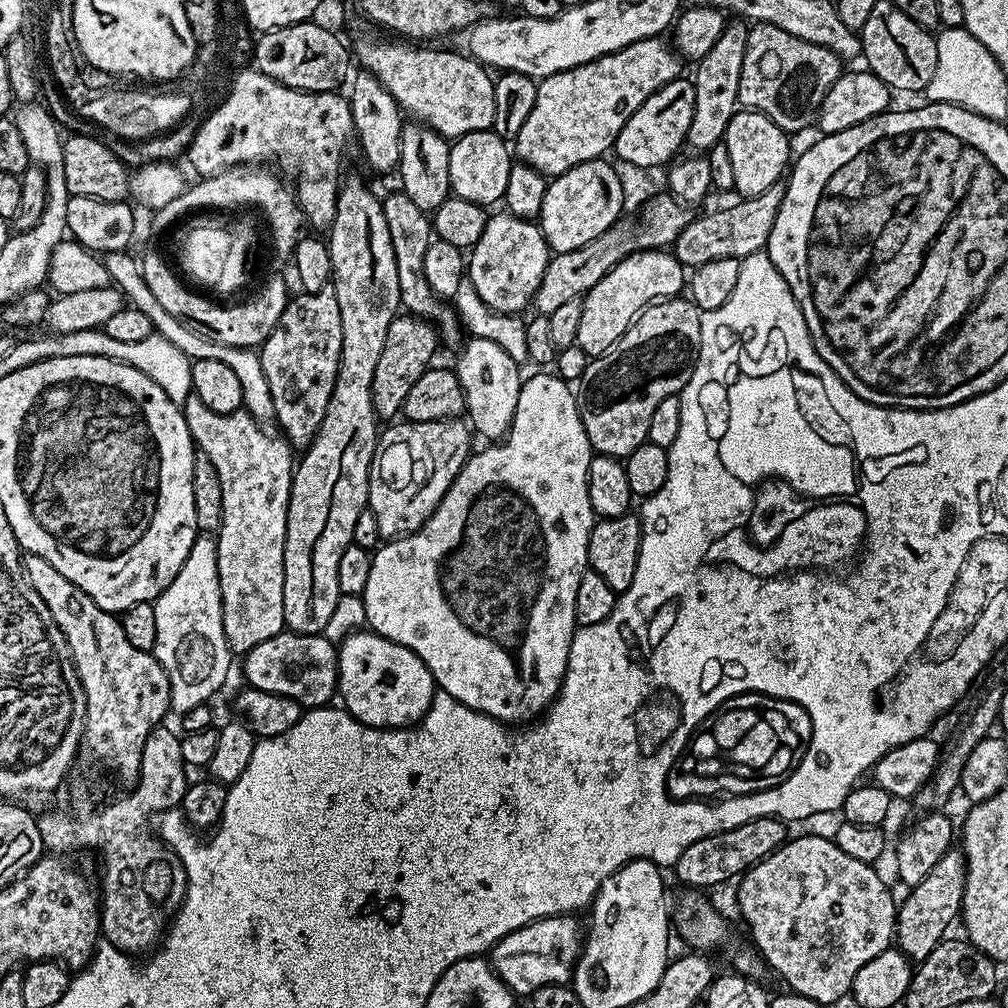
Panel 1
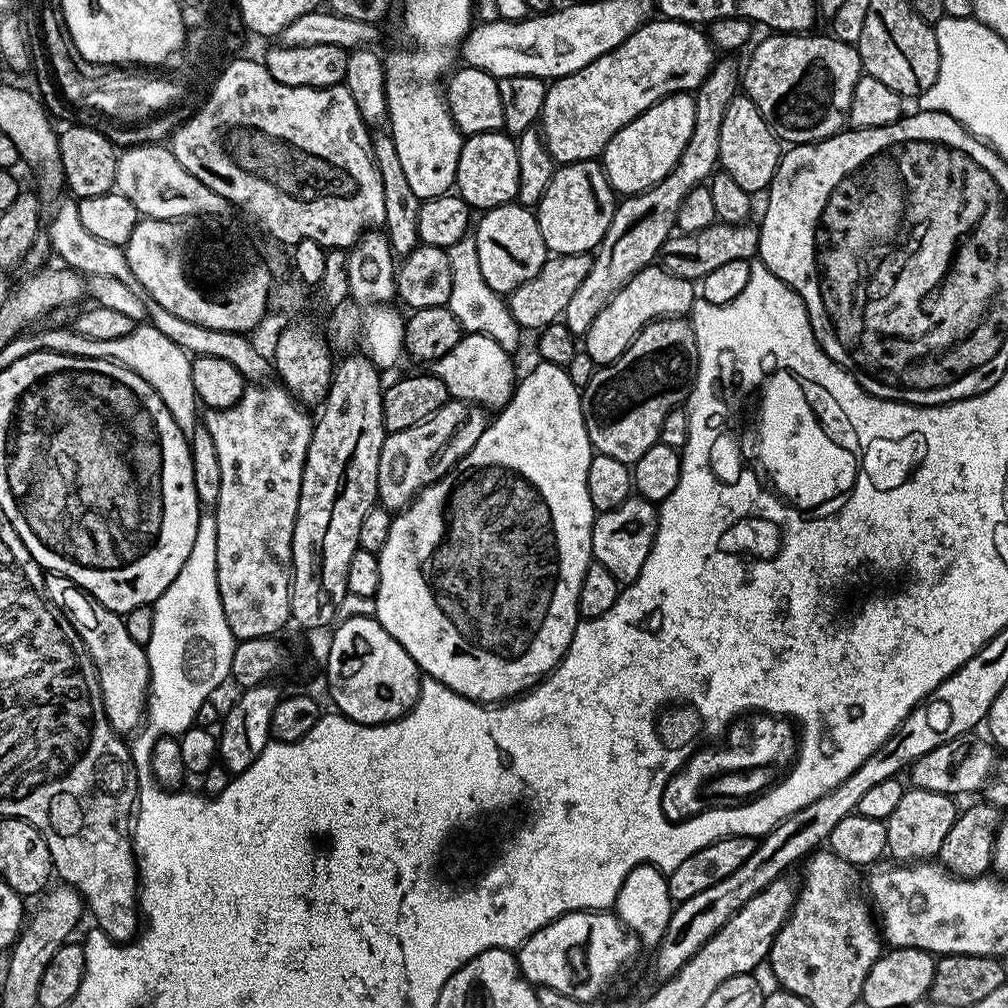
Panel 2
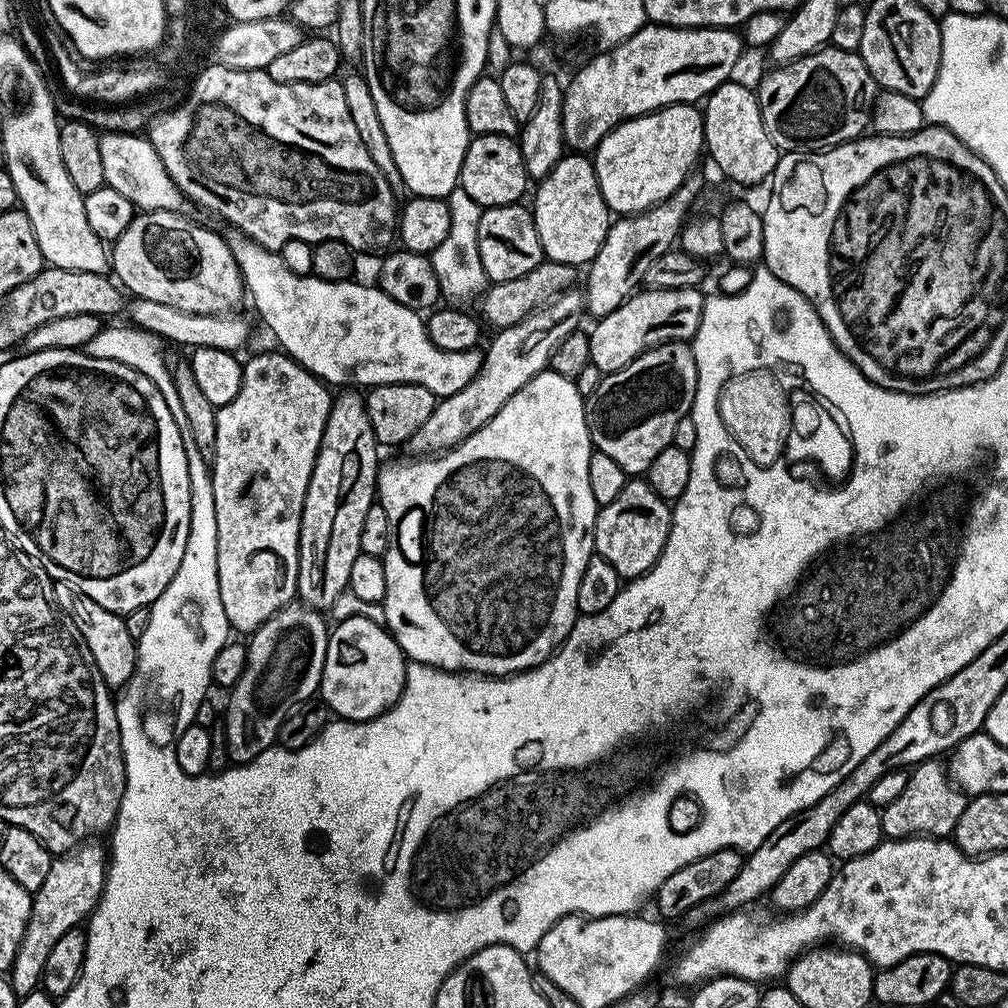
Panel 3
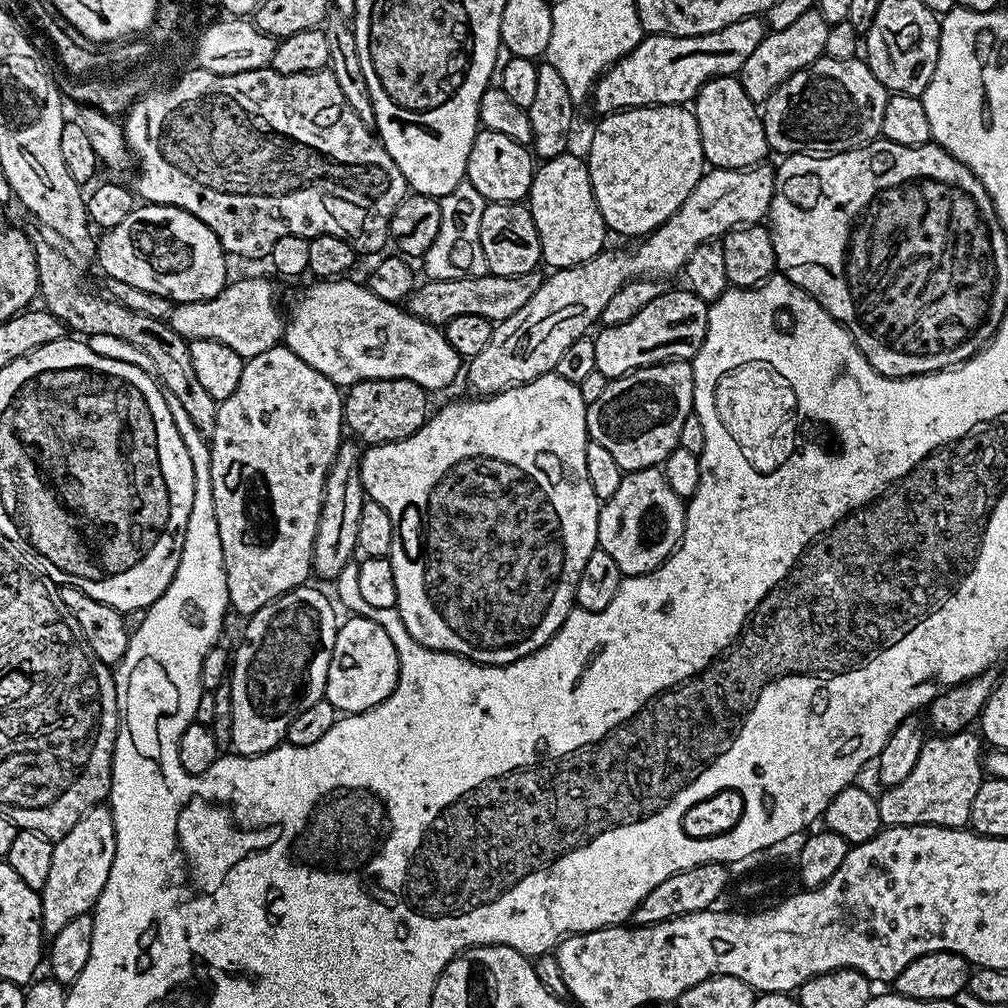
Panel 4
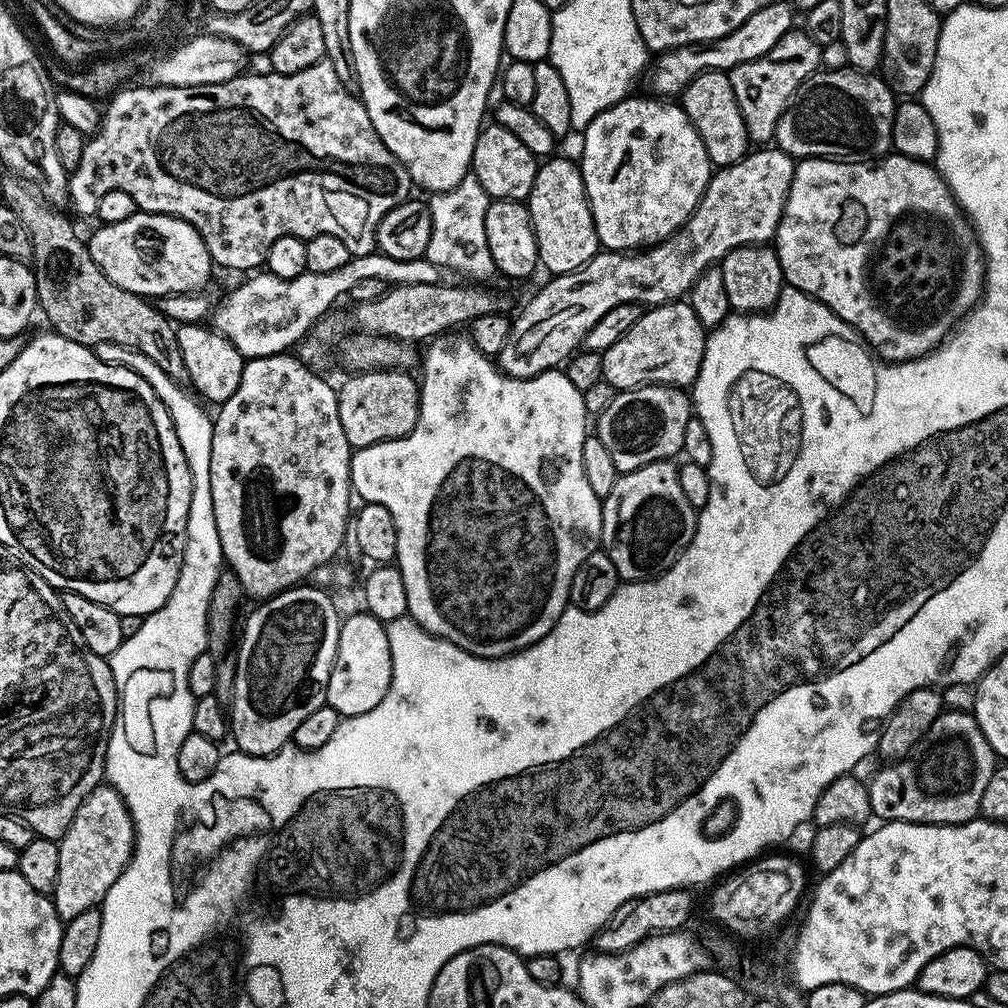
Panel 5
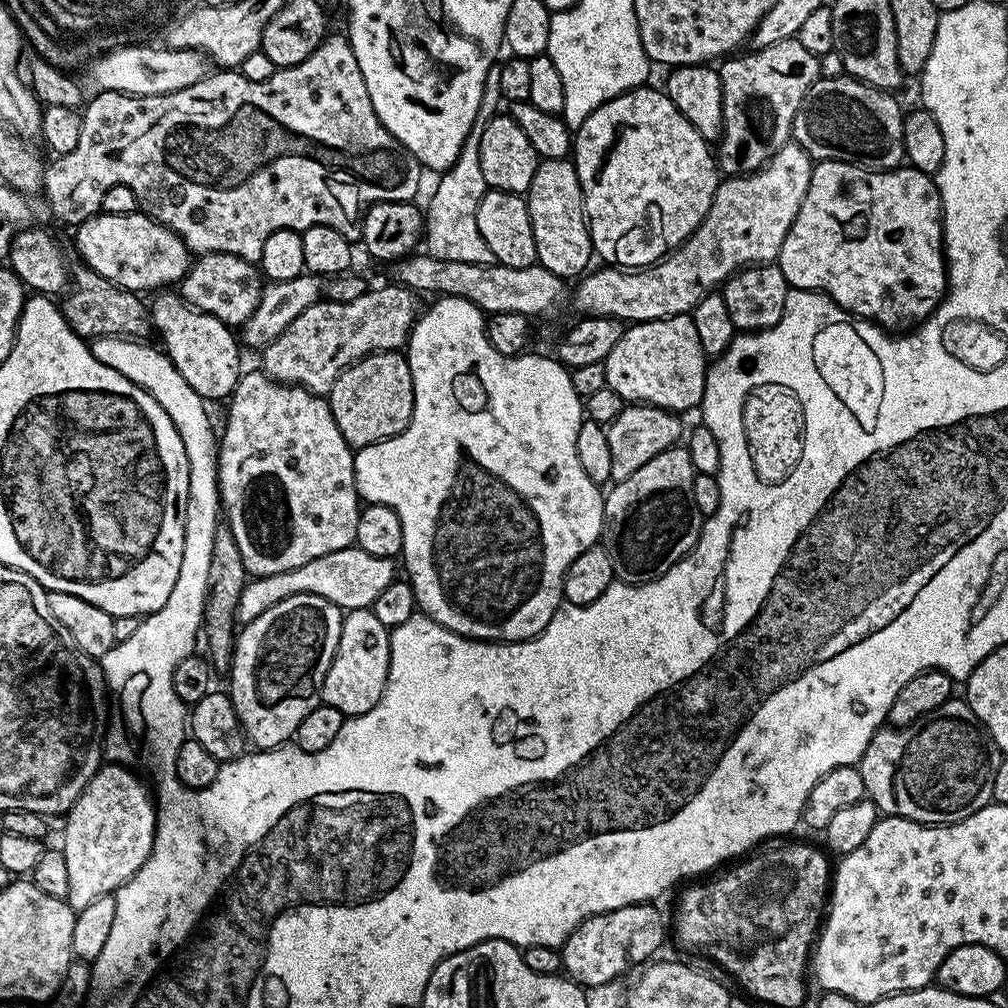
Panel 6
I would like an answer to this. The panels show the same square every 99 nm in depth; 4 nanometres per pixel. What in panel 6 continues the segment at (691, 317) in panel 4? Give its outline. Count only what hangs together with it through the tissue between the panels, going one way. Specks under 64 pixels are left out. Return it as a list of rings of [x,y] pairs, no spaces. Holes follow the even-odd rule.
[[[691,315],[683,316],[667,316],[661,320],[641,320],[633,323],[631,326],[625,327],[622,338],[618,338],[618,346],[614,346],[614,350],[610,350],[610,354],[605,358],[603,363],[606,370],[606,382],[608,387],[617,392],[625,402],[639,402],[641,404],[653,404],[656,408],[665,408],[667,412],[675,412],[684,414],[687,408],[692,408],[701,403],[704,399],[704,377],[706,375],[706,357],[702,350],[702,342],[698,342],[698,330],[694,330],[694,322]]]

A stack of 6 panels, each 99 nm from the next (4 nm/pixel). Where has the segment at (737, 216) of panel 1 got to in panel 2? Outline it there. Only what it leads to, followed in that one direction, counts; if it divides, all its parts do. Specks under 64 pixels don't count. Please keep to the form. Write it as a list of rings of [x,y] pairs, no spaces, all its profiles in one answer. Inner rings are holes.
[[[751,223],[711,224],[706,230],[697,232],[680,232],[669,236],[668,241],[660,248],[658,257],[659,267],[665,268],[670,274],[678,278],[686,278],[693,282],[700,282],[704,276],[710,274],[718,266],[735,260],[751,261],[757,255],[760,247],[760,229]]]

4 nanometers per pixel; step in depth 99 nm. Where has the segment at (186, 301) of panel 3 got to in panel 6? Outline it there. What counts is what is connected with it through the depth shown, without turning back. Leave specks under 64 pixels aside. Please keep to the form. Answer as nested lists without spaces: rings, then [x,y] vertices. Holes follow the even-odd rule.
[[[139,210],[125,216],[115,216],[109,212],[89,216],[75,232],[79,259],[102,274],[102,278],[114,282],[119,288],[127,288],[129,292],[144,294],[147,288],[160,290],[165,286],[176,286],[188,273],[188,247],[175,232]]]

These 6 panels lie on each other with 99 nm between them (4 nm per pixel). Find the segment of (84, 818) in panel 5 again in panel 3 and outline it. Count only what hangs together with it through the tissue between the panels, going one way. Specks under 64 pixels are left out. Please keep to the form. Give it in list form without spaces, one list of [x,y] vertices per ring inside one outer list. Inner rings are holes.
[[[100,842],[78,844],[68,852],[57,855],[50,866],[50,874],[46,874],[42,886],[32,893],[30,918],[10,969],[12,988],[17,997],[41,987],[40,979],[46,970],[46,958],[58,943],[58,938],[62,938],[66,930],[81,927],[95,912],[104,892],[106,875],[106,848],[96,843]]]

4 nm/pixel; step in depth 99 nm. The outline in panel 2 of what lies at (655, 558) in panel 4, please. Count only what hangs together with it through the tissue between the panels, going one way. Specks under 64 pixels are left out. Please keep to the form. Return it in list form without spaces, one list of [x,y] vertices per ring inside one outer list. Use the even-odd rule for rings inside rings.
[[[631,495],[623,500],[614,510],[599,513],[592,523],[592,558],[595,563],[606,566],[610,574],[621,585],[633,584],[646,562],[656,537],[658,526],[658,508],[638,495]]]

